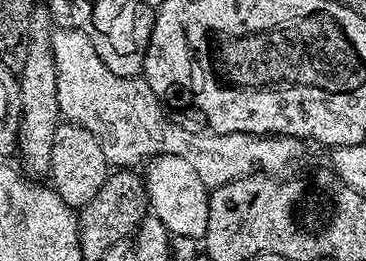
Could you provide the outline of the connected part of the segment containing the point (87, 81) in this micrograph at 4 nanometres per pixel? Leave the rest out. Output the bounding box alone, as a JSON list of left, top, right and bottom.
[53,27,302,189]

